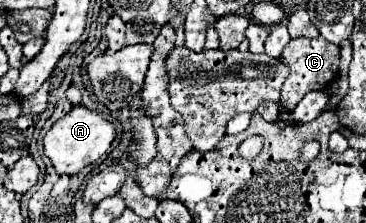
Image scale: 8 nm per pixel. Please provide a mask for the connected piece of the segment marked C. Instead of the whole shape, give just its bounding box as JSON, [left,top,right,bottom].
[279,35,339,113]

